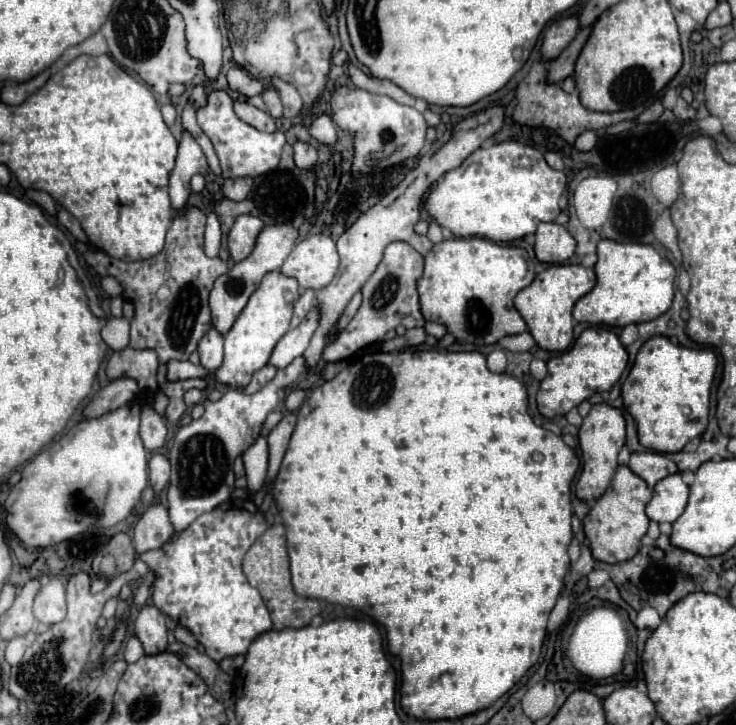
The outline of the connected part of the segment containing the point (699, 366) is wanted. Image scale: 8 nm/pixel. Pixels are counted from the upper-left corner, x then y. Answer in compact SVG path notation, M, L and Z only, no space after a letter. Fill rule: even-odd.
M662 335L648 339L640 347L634 365L622 383L622 399L626 411L638 425L638 437L644 447L660 453L676 453L682 451L688 441L704 433L716 367L718 357L712 349L688 349L674 345Z

